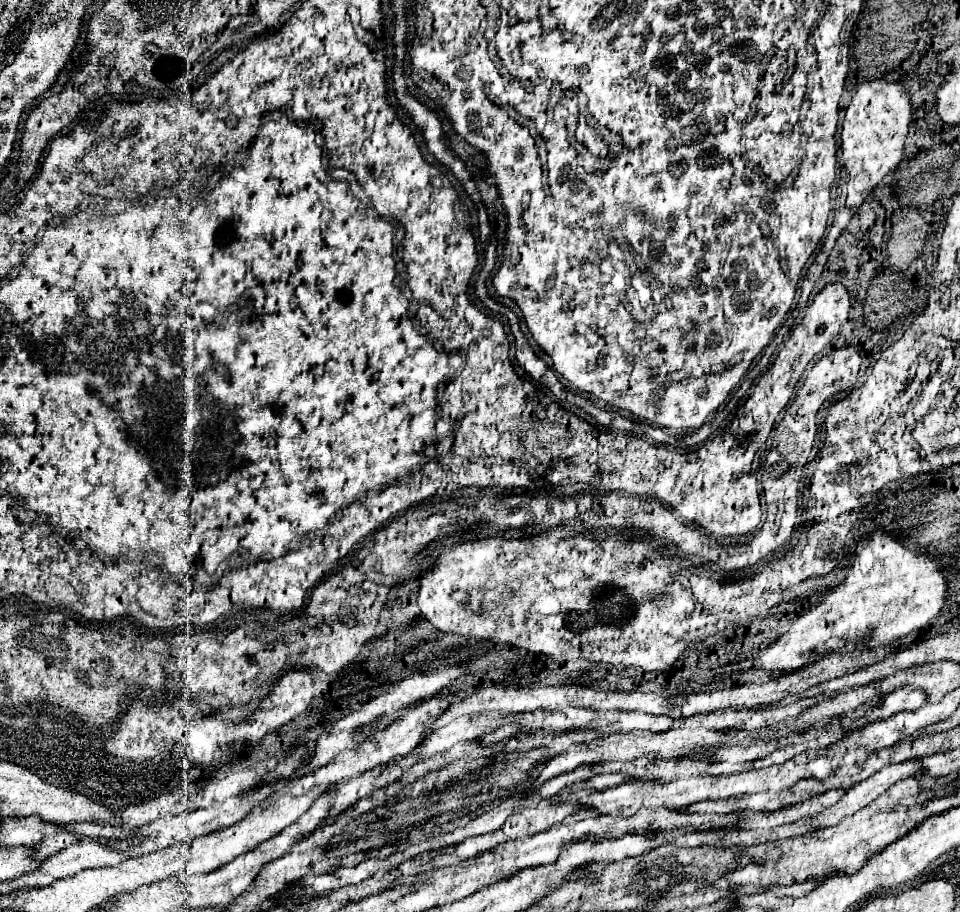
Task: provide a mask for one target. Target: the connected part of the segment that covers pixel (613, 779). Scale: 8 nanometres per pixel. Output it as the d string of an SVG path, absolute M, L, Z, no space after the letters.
M598 774L598 776L592 776L590 780L582 782L582 788L588 790L588 788L596 788L596 790L606 790L606 788L612 788L612 786L618 786L622 782L626 782L630 776L626 774Z

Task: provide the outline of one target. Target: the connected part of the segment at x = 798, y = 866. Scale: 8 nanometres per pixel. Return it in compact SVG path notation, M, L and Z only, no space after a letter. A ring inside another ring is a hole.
M906 778L896 784L892 784L882 796L878 796L874 802L864 806L852 816L842 818L836 826L812 830L804 836L794 836L786 840L776 840L760 846L748 848L748 854L754 856L754 860L760 860L760 864L748 864L744 868L738 868L726 876L730 884L754 884L754 886L770 886L770 884L792 884L792 882L804 882L814 876L826 876L832 872L858 872L866 858L872 854L878 854L884 846L896 842L898 838L906 836L914 826L918 826L922 820L926 820L932 812L928 810L928 804L916 804L916 796L924 788L918 784L916 778ZM894 798L894 804L900 804L898 812L890 812L890 806L884 806L884 800L890 802Z

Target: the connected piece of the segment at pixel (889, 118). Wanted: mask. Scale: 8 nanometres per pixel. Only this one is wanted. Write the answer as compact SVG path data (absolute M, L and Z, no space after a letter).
M874 80L868 82L864 86L858 88L858 92L854 94L848 110L846 110L846 118L842 124L842 182L846 184L846 196L838 196L836 200L836 208L852 208L850 204L842 204L842 202L856 202L858 204L864 202L864 198L870 194L870 190L876 188L876 184L882 180L882 176L886 176L888 172L892 172L898 162L904 156L904 142L910 130L914 118L914 110L910 104L910 92L904 88L902 82L890 82L890 80Z

